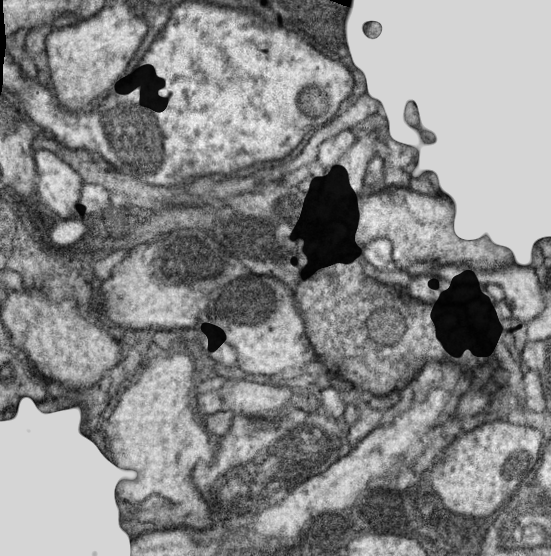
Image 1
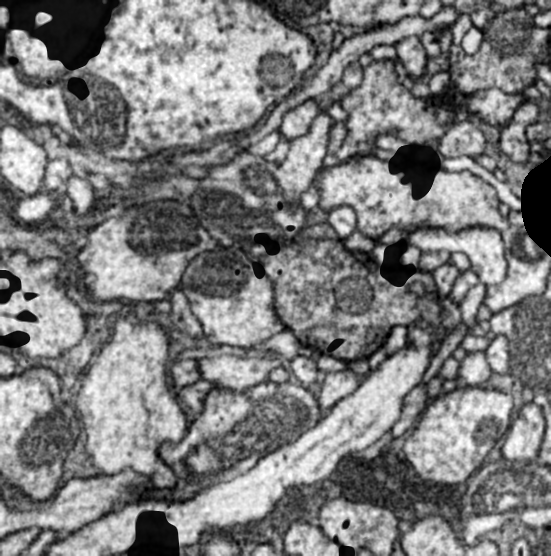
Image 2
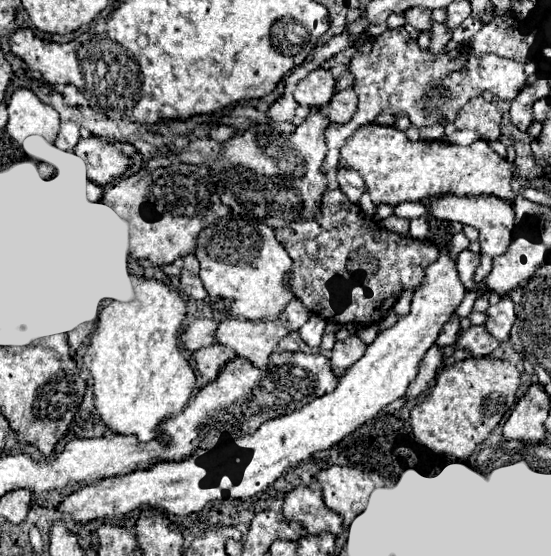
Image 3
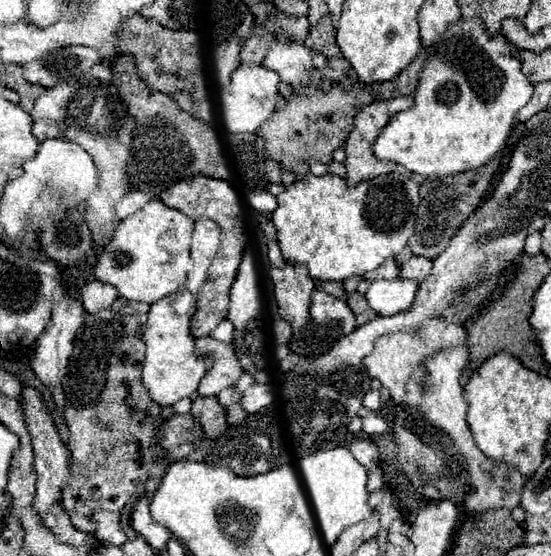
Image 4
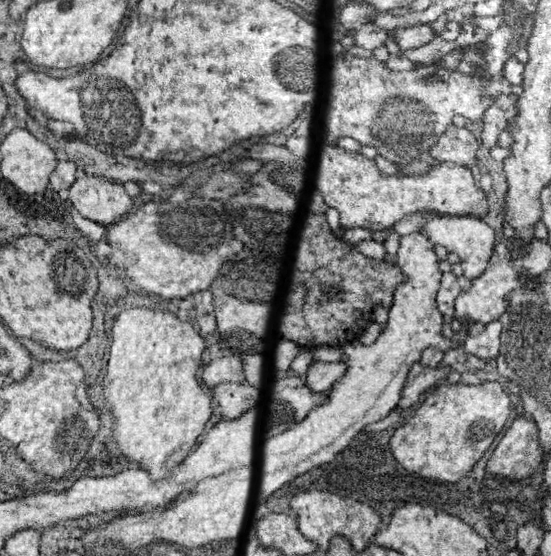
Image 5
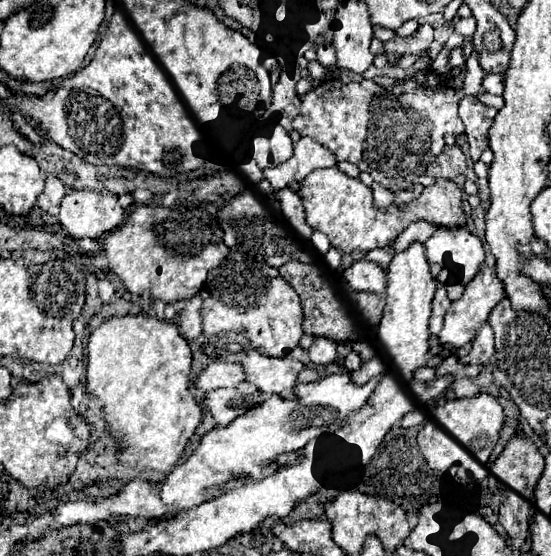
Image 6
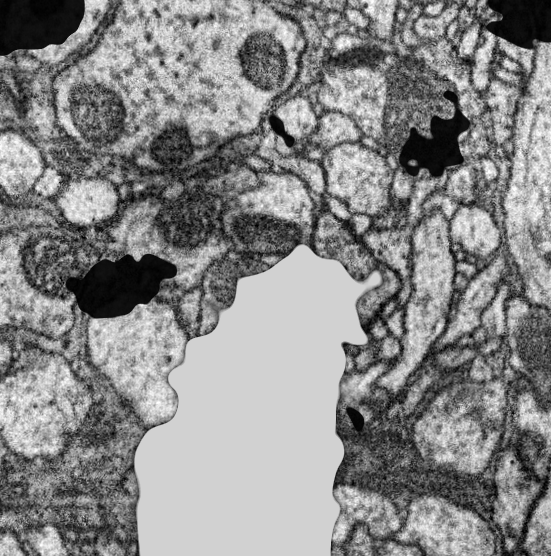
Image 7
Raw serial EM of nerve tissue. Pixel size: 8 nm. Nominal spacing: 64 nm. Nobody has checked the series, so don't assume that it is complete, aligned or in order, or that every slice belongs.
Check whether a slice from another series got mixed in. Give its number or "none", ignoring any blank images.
4

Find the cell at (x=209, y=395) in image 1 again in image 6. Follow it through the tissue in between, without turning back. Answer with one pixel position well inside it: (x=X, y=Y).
(x=217, y=376)

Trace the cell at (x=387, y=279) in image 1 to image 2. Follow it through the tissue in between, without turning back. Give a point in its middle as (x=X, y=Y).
(x=356, y=242)

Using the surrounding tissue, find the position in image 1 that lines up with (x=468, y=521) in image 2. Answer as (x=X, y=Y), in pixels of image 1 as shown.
(x=496, y=554)

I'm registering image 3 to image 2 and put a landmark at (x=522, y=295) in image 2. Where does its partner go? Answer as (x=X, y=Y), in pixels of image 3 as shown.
(x=530, y=269)

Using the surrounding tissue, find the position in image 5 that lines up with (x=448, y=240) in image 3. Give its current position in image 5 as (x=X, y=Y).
(x=425, y=266)

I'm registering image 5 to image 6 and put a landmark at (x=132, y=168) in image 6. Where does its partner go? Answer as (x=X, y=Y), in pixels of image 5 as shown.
(x=146, y=159)

